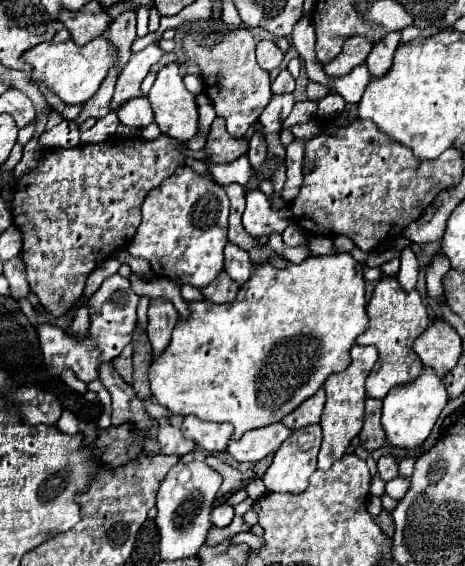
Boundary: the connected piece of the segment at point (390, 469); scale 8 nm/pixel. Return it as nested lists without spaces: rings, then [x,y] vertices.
[[[382,455],[380,461],[378,461],[378,475],[384,483],[388,483],[390,479],[398,477],[398,465],[394,461],[392,455]]]

